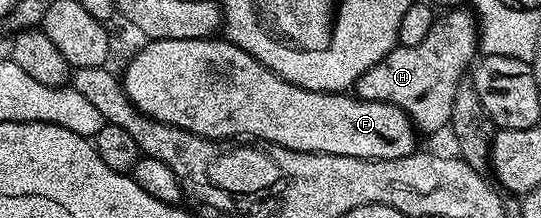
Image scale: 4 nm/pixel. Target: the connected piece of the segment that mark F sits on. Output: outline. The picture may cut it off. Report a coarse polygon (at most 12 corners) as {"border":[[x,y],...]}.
{"border":[[225,38],[150,40],[122,89],[156,122],[365,160],[404,110],[292,86]]}

